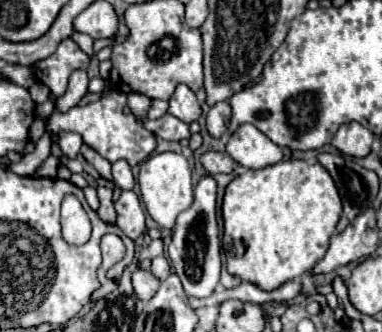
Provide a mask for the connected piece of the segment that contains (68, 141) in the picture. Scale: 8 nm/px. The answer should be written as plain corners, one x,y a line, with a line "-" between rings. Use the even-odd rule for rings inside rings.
65,132
59,138
59,146
63,150
63,156
75,158
79,154
79,148
81,148
81,136
79,134
71,134
71,132

